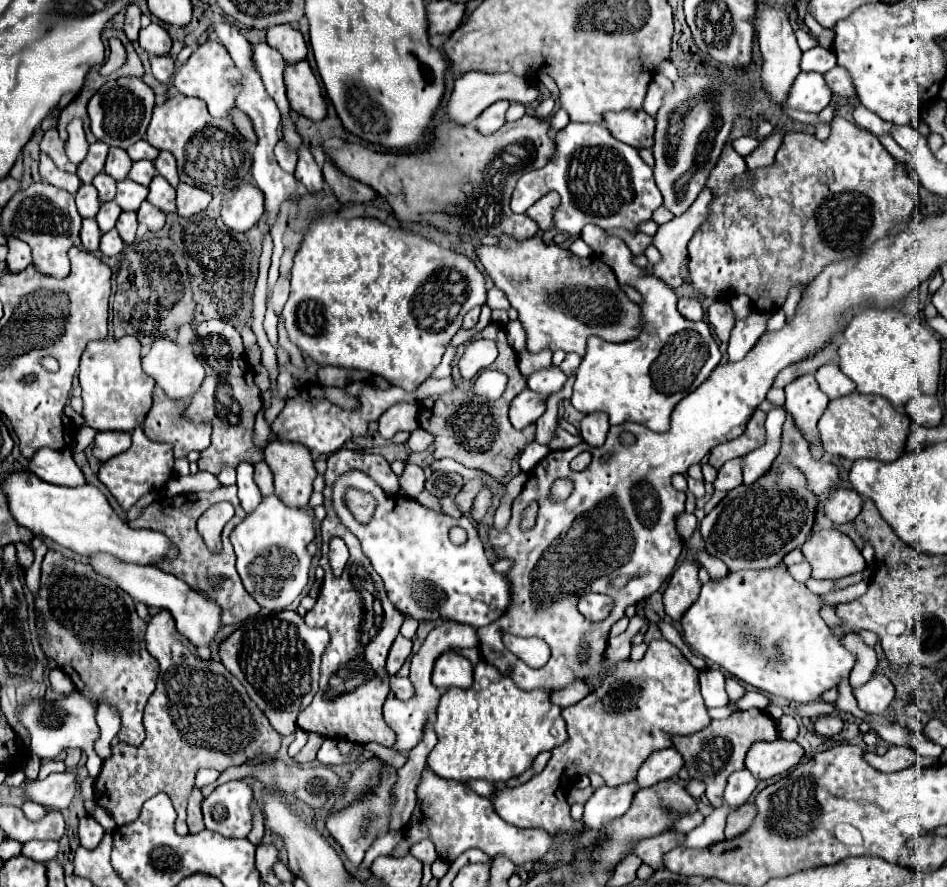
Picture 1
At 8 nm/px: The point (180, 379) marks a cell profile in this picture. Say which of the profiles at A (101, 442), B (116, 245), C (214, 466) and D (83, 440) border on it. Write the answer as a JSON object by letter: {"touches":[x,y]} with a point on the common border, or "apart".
{"A":{"touches":[146,372]},"B":"apart","C":{"touches":[203,368]},"D":"apart"}

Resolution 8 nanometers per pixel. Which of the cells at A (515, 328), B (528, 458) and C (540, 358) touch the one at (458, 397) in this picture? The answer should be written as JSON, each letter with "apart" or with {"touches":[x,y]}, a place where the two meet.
{"A":{"touches":[507,340]},"B":{"touches":[521,453]},"C":{"touches":[518,366]}}

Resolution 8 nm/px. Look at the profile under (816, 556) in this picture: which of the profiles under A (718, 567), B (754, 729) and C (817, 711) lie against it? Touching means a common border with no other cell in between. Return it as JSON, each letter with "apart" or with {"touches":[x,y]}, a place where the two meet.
{"A":"apart","B":"apart","C":"apart"}

